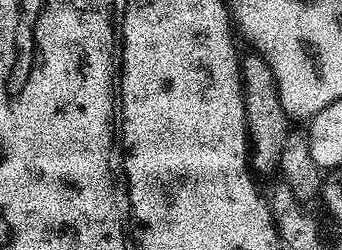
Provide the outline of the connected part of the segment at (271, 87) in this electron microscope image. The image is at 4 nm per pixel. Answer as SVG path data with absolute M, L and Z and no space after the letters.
M257 55L243 56L240 61L242 91L246 98L246 131L248 134L248 161L255 174L263 173L270 177L279 172L282 164L282 148L291 132L291 118L282 108L278 98L278 88L274 76L262 57Z

